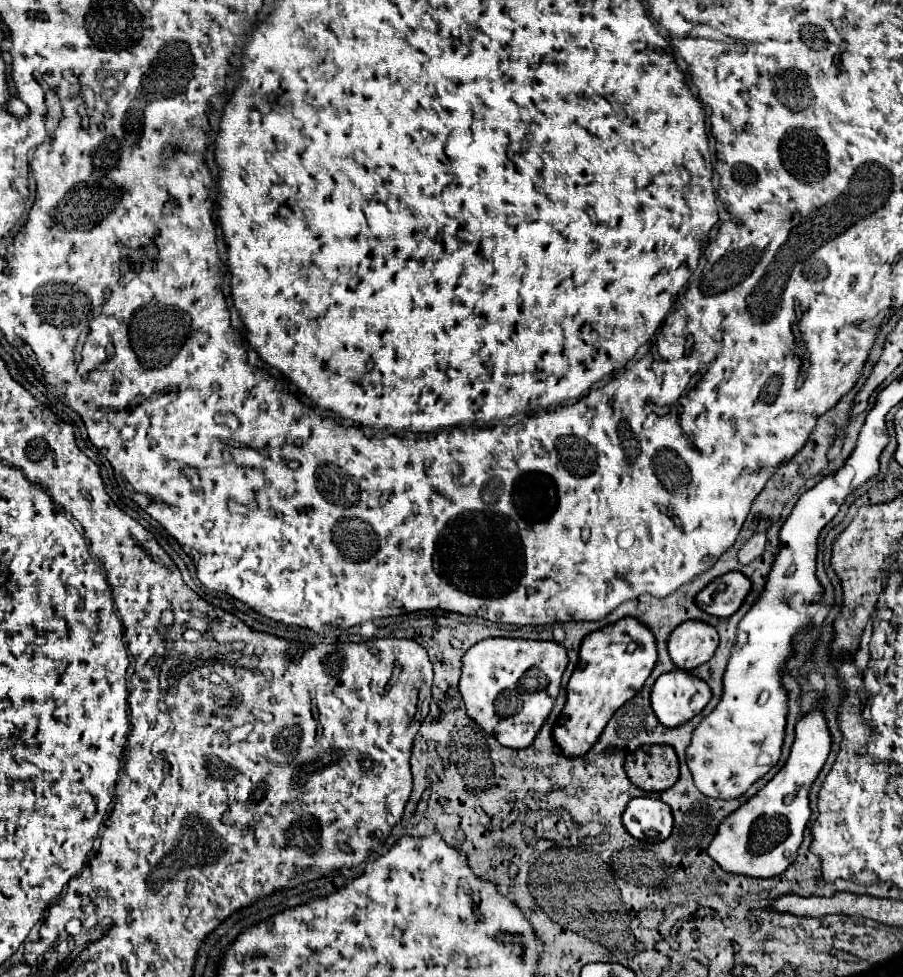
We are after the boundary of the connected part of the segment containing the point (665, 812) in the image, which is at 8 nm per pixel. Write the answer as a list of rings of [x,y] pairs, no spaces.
[[[633,798],[621,820],[625,830],[643,842],[663,842],[673,830],[673,814],[669,806],[653,798]]]

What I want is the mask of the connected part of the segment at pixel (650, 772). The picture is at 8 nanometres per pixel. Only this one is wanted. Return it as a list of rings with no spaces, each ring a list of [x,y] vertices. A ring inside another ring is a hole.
[[[641,746],[625,758],[627,778],[645,792],[671,788],[679,778],[677,754],[671,746]]]

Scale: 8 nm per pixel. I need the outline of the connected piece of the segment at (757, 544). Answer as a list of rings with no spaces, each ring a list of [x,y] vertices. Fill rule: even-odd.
[[[765,532],[753,534],[753,536],[743,544],[743,548],[739,550],[739,562],[741,562],[741,564],[753,562],[757,556],[761,556],[763,548],[765,548]]]

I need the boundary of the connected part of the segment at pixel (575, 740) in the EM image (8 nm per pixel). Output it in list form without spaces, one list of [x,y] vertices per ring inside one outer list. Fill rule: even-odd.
[[[623,618],[621,622],[591,632],[581,644],[579,664],[567,684],[567,702],[553,726],[553,740],[561,754],[567,758],[587,754],[613,712],[641,690],[655,662],[657,648],[653,634],[631,618]]]

